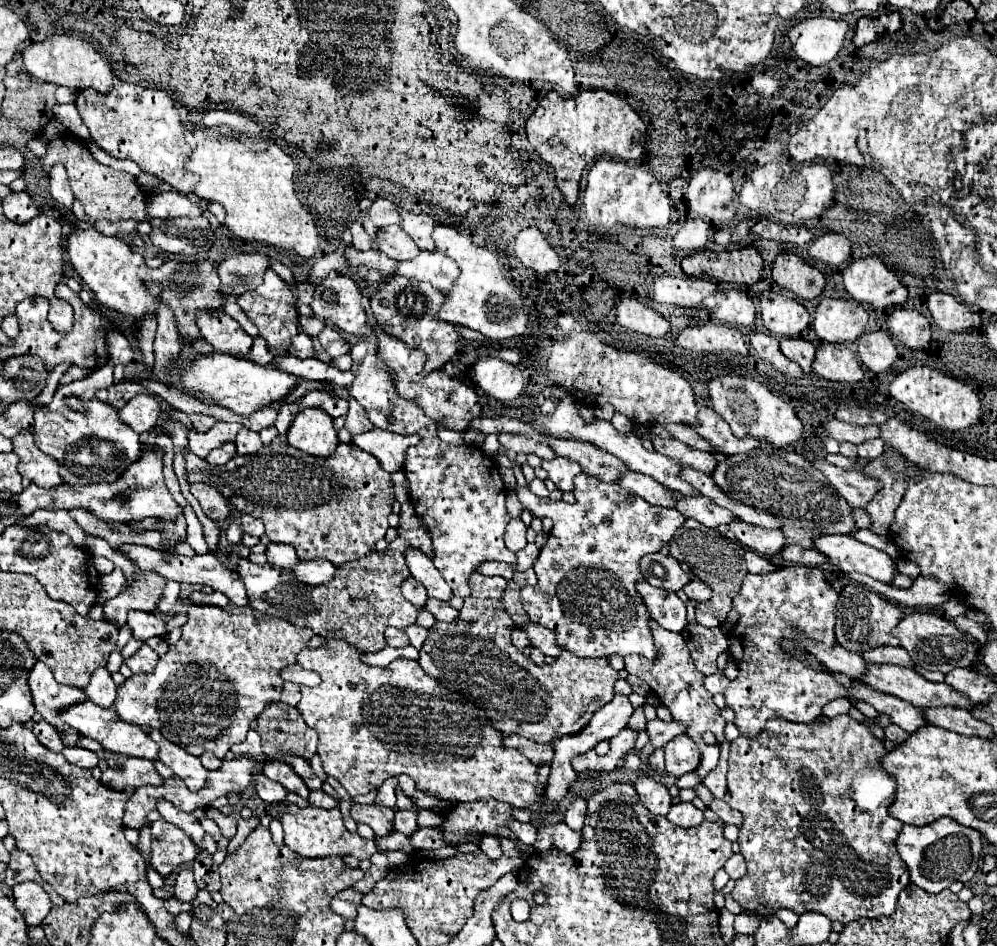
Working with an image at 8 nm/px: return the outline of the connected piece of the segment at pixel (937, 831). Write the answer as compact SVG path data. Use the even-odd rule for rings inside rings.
M939 818L929 826L911 826L905 824L901 834L897 836L897 854L909 868L909 882L923 888L925 892L939 894L941 890L949 888L953 880L967 882L977 872L979 856L981 856L981 834L977 830L961 826L951 818Z

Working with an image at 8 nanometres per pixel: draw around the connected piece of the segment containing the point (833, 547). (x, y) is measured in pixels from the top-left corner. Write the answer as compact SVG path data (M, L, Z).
M817 536L815 548L843 572L867 574L883 584L891 584L895 578L893 560L885 552L867 546L853 536Z

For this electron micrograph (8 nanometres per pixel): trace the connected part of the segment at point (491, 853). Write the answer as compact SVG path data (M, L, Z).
M487 836L479 844L481 851L491 860L497 860L502 855L500 840L493 836Z

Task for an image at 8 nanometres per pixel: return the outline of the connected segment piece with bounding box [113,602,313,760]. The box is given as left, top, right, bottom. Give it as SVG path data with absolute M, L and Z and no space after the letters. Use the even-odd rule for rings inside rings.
M231 602L221 608L221 606L191 606L189 608L189 620L185 622L183 626L183 636L177 644L171 644L169 646L169 652L161 656L159 664L155 666L153 672L149 674L133 674L129 680L125 680L119 688L117 688L117 700L113 704L113 708L119 712L119 716L125 720L125 722L131 722L131 724L139 724L139 726L147 726L147 728L155 728L159 732L163 732L163 736L185 748L189 754L203 754L205 750L211 750L217 758L225 758L225 754L229 752L229 748L237 742L243 742L247 732L249 732L249 724L261 714L261 710L269 704L269 702L277 702L279 696L281 696L281 690L283 690L283 678L281 678L281 670L291 666L293 662L297 662L297 654L307 648L309 640L313 636L313 630L311 628L299 628L299 626L293 626L289 622L285 622L283 618L277 618L277 616L269 616L269 614L261 614L259 610L251 608L251 606L233 606Z

